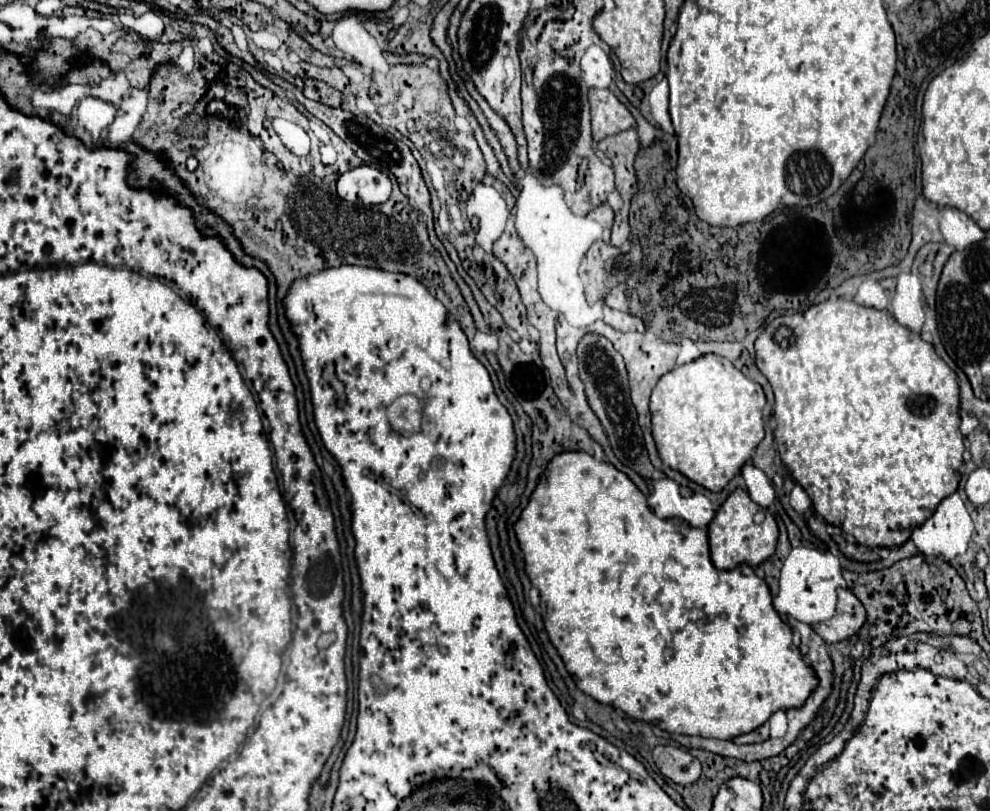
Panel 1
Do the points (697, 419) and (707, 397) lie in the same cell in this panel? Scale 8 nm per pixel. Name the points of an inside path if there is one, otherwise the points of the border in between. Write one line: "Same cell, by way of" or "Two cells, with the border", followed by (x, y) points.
Same cell, by way of (707, 410)

